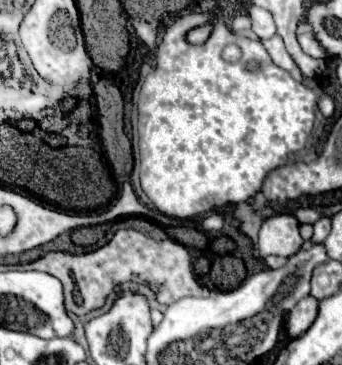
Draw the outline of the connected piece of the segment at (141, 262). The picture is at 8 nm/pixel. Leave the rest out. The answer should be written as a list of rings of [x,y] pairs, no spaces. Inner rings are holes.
[[[119,230],[111,238],[109,244],[83,256],[49,252],[37,262],[29,264],[27,270],[41,270],[41,272],[53,274],[63,284],[65,310],[77,316],[85,316],[91,310],[103,308],[113,288],[123,282],[123,276],[137,276],[141,282],[147,282],[147,286],[157,294],[159,304],[173,304],[185,296],[209,296],[209,290],[203,288],[193,276],[191,256],[185,246],[173,240],[155,242],[151,236],[139,230]],[[71,272],[73,272],[73,278],[71,278]],[[75,284],[79,290],[79,300],[81,300],[79,304],[75,302]]]

